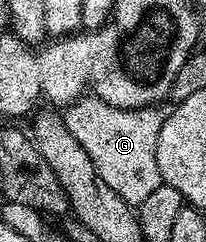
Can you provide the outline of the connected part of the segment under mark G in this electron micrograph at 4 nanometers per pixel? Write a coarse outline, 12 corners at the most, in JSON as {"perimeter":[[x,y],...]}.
{"perimeter":[[85,94],[67,130],[99,176],[137,206],[162,185],[168,111]]}

